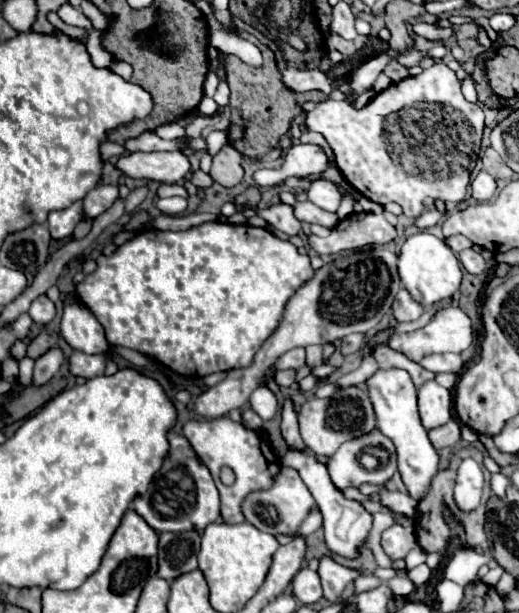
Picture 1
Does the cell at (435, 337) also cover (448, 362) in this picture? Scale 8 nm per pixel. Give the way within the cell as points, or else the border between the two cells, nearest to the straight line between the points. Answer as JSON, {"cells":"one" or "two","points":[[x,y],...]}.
{"cells":"two","points":[[419,363],[421,362],[421,359],[423,359],[423,357],[428,357],[429,355],[448,352],[463,354]]}

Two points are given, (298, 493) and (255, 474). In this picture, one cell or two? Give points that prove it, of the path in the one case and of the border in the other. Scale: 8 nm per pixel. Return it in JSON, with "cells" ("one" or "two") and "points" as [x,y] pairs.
{"cells":"two","points":[[244,500],[245,497],[248,497],[249,493],[269,489],[273,485],[273,481],[276,480],[277,473],[280,473],[281,463]]}

